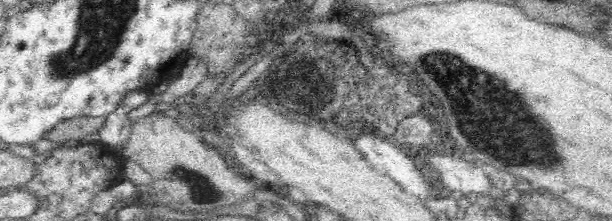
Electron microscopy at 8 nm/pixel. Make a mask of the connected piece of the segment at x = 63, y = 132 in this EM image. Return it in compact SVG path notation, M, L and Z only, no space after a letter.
M107 115L71 119L57 124L47 139L66 144L82 142L87 135L99 133L105 124Z

